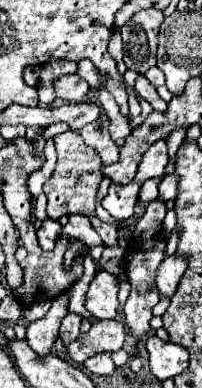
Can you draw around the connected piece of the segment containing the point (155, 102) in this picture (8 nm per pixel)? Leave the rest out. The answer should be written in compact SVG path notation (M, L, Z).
M139 75L139 79L137 79L137 83L135 83L135 91L141 95L141 99L145 99L155 111L165 111L167 109L167 103L157 95L157 91L155 91L155 87L143 77L143 75Z

